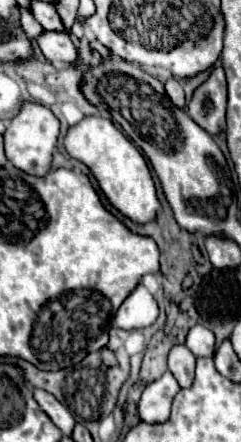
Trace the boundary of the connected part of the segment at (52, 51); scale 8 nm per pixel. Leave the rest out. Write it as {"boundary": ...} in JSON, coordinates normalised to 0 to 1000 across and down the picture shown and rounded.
{"boundary":[[[183,68],[158,86],[149,86],[174,122],[241,145],[241,140],[307,140],[315,131],[315,104],[290,90],[282,72],[232,72],[232,68]]]}

